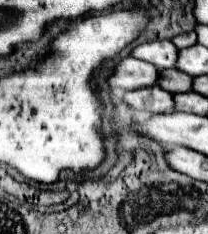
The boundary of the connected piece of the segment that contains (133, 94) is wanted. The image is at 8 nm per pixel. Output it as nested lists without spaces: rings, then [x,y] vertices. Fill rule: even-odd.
[[[159,85],[145,87],[145,89],[135,89],[125,95],[125,101],[137,109],[137,111],[147,111],[147,113],[171,113],[175,109],[173,93],[161,89]]]

